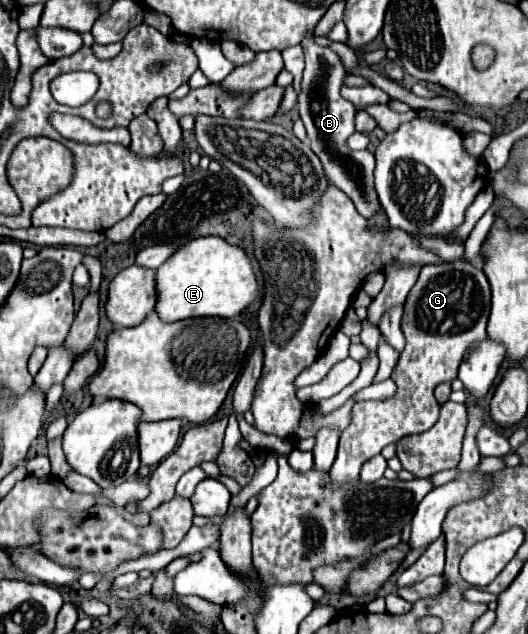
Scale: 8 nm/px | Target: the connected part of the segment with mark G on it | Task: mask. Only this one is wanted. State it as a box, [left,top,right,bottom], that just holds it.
[330,261,490,483]

